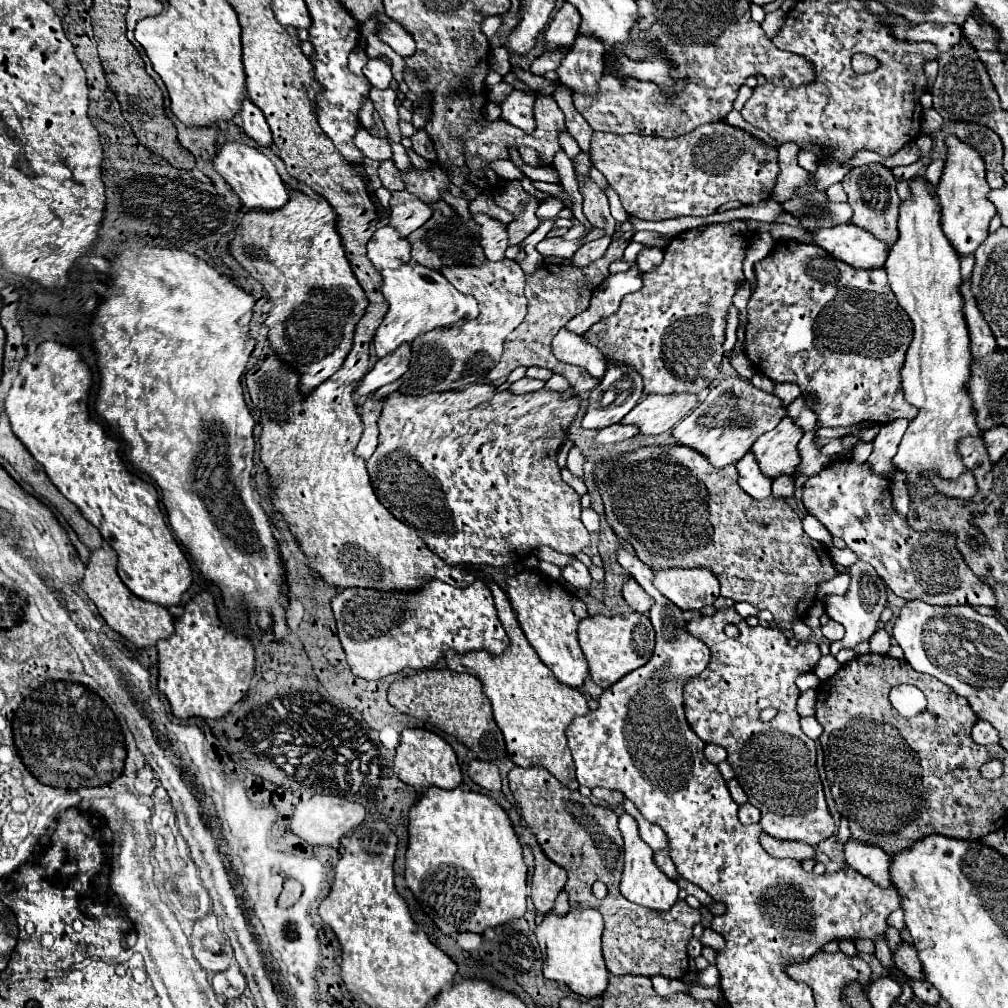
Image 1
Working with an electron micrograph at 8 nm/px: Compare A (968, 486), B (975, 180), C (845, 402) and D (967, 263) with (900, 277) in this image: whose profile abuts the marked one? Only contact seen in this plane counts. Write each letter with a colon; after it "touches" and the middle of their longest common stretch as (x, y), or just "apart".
A: touches (955, 479)
B: touches (943, 230)
C: touches (907, 347)
D: touches (960, 269)

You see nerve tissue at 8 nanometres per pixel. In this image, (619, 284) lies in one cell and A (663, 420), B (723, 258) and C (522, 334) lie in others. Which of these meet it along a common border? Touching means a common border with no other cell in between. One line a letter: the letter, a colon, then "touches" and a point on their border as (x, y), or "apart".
A: apart
B: touches (619, 306)
C: touches (589, 300)

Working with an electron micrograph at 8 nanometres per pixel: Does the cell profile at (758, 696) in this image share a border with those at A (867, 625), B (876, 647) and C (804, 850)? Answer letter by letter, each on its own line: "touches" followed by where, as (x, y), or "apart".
A: apart
B: apart
C: touches (787, 840)

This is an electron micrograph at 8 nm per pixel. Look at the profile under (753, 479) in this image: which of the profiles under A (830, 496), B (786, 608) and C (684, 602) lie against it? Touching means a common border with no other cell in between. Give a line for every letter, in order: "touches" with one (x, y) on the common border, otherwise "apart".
A: apart
B: touches (745, 490)
C: apart

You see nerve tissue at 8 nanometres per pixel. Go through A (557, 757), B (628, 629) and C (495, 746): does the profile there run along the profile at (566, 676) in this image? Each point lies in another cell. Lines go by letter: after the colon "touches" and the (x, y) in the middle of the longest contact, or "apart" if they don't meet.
A: touches (534, 648)
B: touches (581, 647)
C: apart

